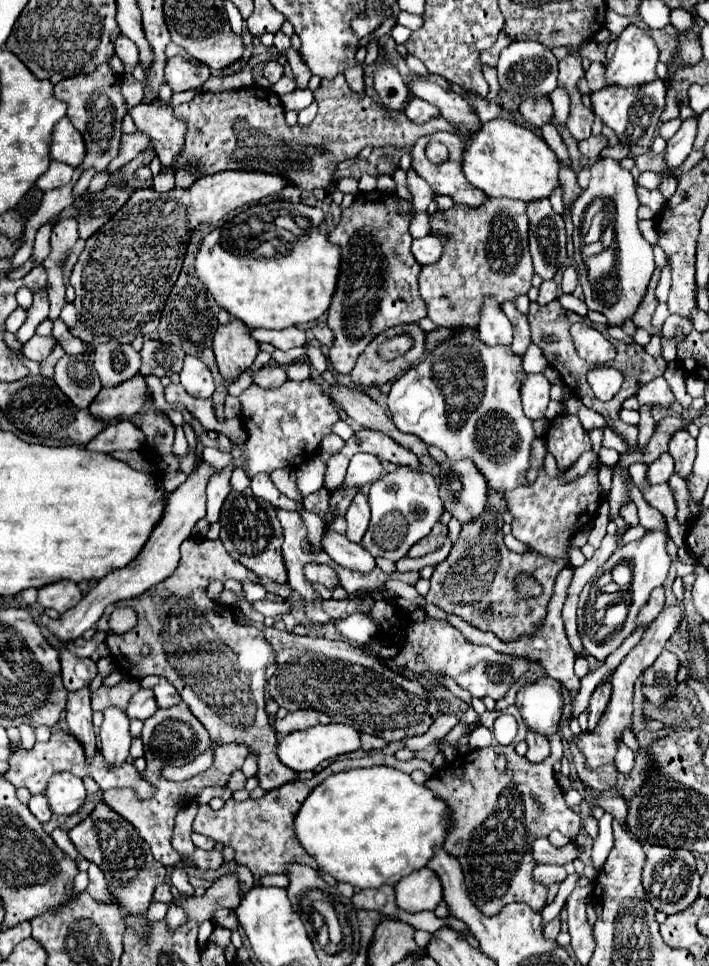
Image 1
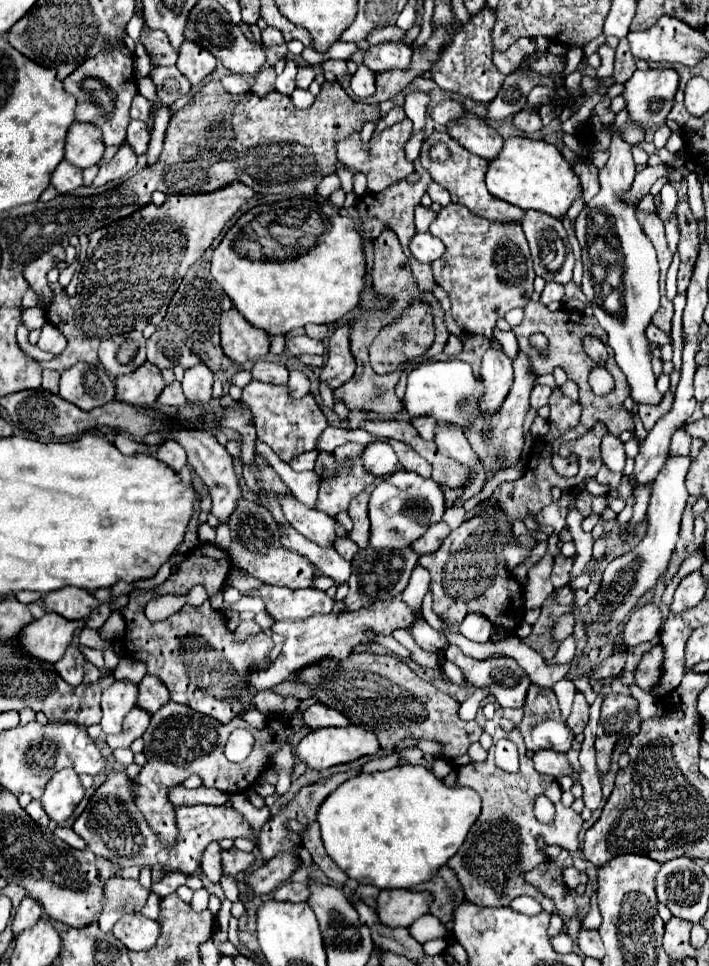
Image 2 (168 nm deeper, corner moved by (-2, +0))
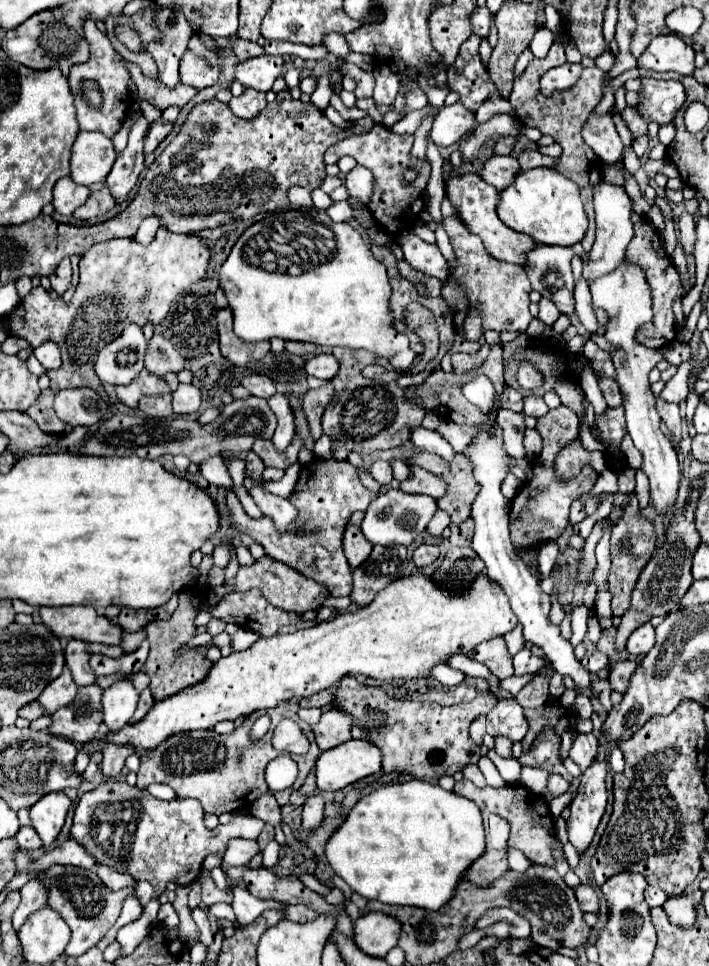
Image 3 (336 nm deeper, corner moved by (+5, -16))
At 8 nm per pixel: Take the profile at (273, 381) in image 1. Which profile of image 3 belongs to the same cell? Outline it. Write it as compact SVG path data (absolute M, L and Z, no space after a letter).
M248 374L242 378L240 384L252 396L258 396L258 398L270 398L276 392L276 386L272 384L272 380L268 376L262 376L262 374Z

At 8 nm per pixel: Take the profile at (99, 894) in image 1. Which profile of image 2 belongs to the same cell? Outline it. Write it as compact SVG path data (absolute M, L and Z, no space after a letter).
M109 878L103 884L103 894L105 900L99 914L99 928L103 932L109 932L121 916L139 912L145 906L149 890L145 890L137 880Z

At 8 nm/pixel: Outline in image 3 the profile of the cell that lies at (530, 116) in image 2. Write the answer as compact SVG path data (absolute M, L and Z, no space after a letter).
M504 136L504 138L500 138L496 144L494 144L494 154L500 154L500 156L508 156L510 152L512 152L512 148L514 148L514 144L516 144L516 138L514 136Z

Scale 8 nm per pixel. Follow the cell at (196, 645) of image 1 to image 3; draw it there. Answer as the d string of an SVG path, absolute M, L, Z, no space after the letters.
M196 586L194 592L190 592L190 590L180 592L180 604L178 604L176 612L170 616L170 620L158 620L158 622L150 622L148 626L144 626L144 630L148 634L148 642L150 642L150 656L144 662L142 672L150 676L150 690L152 690L154 700L162 700L166 696L172 696L174 692L180 692L182 688L186 688L190 684L200 682L202 676L206 676L208 668L212 666L212 662L206 656L198 654L196 650L190 650L184 656L176 656L176 650L180 648L180 644L194 638L196 612L194 612L190 600L200 590L202 590L202 586Z

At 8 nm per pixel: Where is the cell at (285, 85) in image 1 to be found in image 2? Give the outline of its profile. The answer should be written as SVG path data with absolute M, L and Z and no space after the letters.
M305 66L305 68L301 68L301 70L297 72L295 84L297 84L297 88L303 88L303 90L307 90L307 88L309 88L309 84L313 82L313 78L315 78L315 72L313 72L313 68Z

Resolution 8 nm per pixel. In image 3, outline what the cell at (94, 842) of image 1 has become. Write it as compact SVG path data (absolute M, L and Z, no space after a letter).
M106 780L102 782L94 792L82 794L76 812L74 812L74 824L72 824L72 838L78 840L92 852L98 860L98 864L106 864L118 872L126 872L136 880L146 880L154 886L156 894L162 894L164 888L174 882L178 886L188 886L192 884L200 872L202 872L202 862L210 854L224 854L226 844L230 838L242 836L256 840L264 822L248 816L248 814L236 814L226 826L218 826L214 830L208 830L204 826L204 810L198 800L172 800L172 802L162 802L156 800L148 790L140 790L136 786L130 786L126 782L118 780Z

